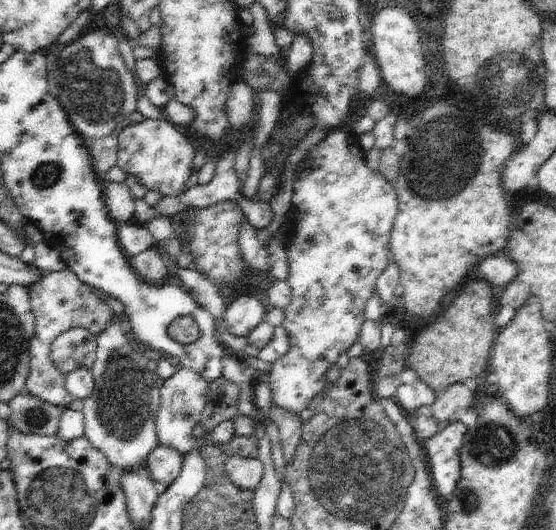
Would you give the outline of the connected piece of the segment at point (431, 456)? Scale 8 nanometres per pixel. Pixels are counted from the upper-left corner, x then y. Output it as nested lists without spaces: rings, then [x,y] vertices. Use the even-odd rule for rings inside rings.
[[[453,422],[445,426],[441,432],[437,432],[435,436],[431,436],[429,440],[421,442],[421,448],[425,450],[427,456],[433,488],[439,500],[441,496],[449,498],[461,478],[459,450],[463,446],[461,440],[467,430],[469,426],[465,426],[463,422]]]

